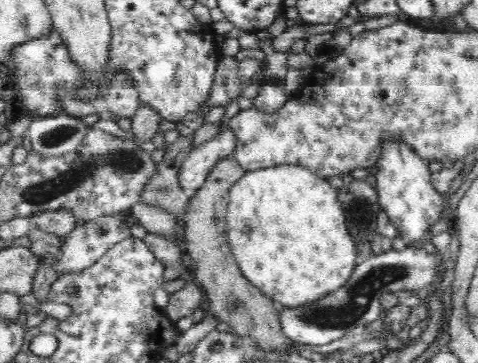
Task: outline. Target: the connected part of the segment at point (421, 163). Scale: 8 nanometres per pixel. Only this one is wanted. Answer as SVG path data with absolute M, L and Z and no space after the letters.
M387 138L381 148L377 164L374 165L378 202L397 228L399 238L402 238L407 246L421 244L421 240L425 243L430 242L432 236L429 230L433 228L433 224L439 222L441 212L445 208L443 195L432 185L432 173L428 165L429 162L419 156L402 138L399 140Z

